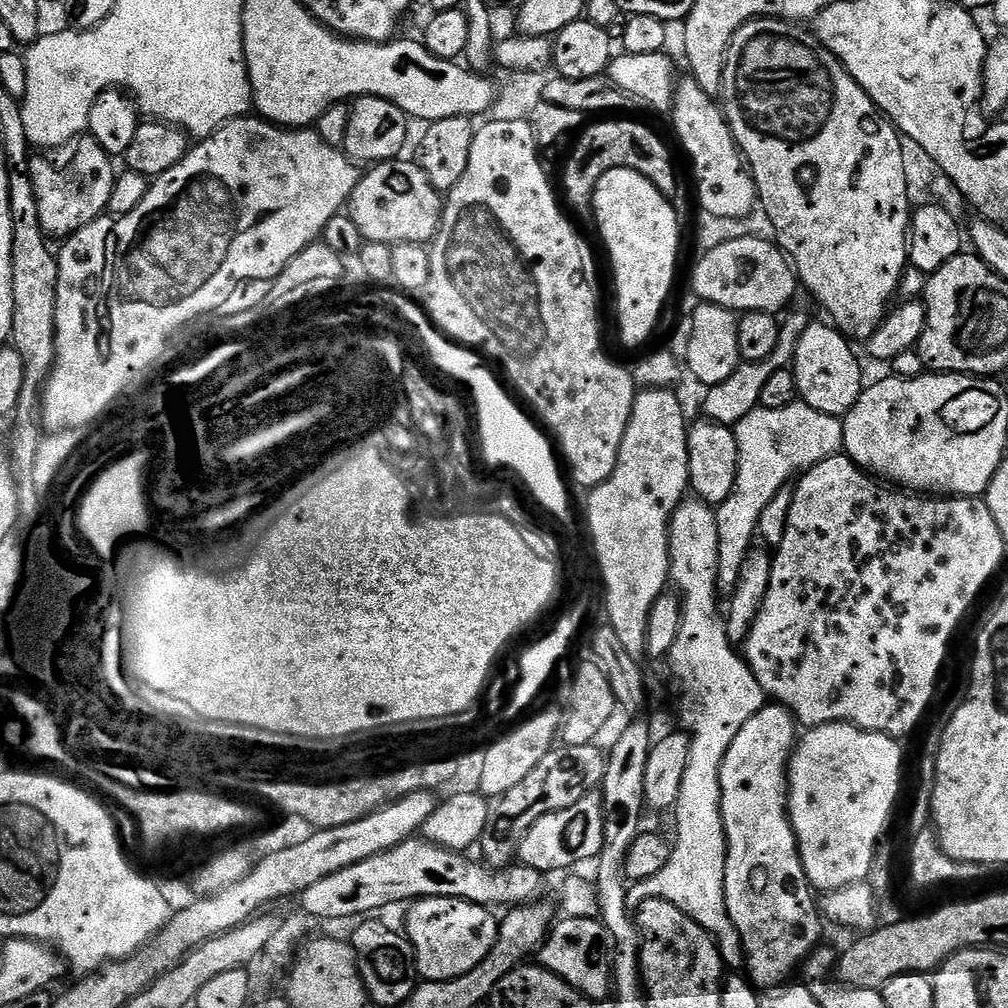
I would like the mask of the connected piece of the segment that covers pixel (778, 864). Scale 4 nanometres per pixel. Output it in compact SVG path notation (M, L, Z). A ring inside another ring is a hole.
M772 702L756 713L734 734L733 741L729 744L722 758L720 766L720 817L724 823L724 833L728 839L728 857L726 858L726 870L724 871L724 901L726 910L742 938L744 947L744 959L746 961L746 976L757 989L775 990L785 983L784 980L792 971L799 969L807 960L808 955L821 943L820 924L822 925L822 912L815 900L813 889L810 887L804 867L800 861L800 845L796 843L796 832L792 829L792 819L788 817L787 797L787 772L788 761L792 756L792 749L798 739L797 725L794 717L787 708Z

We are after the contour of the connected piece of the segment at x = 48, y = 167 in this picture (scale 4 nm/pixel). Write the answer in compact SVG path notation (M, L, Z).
M87 134L77 136L53 154L36 155L30 159L30 174L45 235L65 239L105 213L118 174L115 161L98 146L96 139Z

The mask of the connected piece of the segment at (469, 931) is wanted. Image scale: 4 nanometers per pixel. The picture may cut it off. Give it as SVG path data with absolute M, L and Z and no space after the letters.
M425 896L423 900L411 901L407 908L406 935L416 955L417 973L425 981L453 980L462 974L470 974L470 970L474 970L474 966L478 966L478 962L482 962L482 958L486 958L486 954L490 954L490 950L496 945L500 925L497 917L494 918L488 913L491 911L485 905L445 896Z

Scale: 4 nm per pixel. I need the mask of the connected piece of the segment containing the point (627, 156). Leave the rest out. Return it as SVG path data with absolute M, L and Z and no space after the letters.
M604 118L601 124L589 123L575 137L576 145L564 164L564 196L567 207L580 216L588 216L592 210L592 195L598 186L598 178L615 168L634 170L642 174L663 196L672 198L676 192L676 168L672 165L672 156L664 145L664 140L652 128L639 124L636 120L624 118Z

